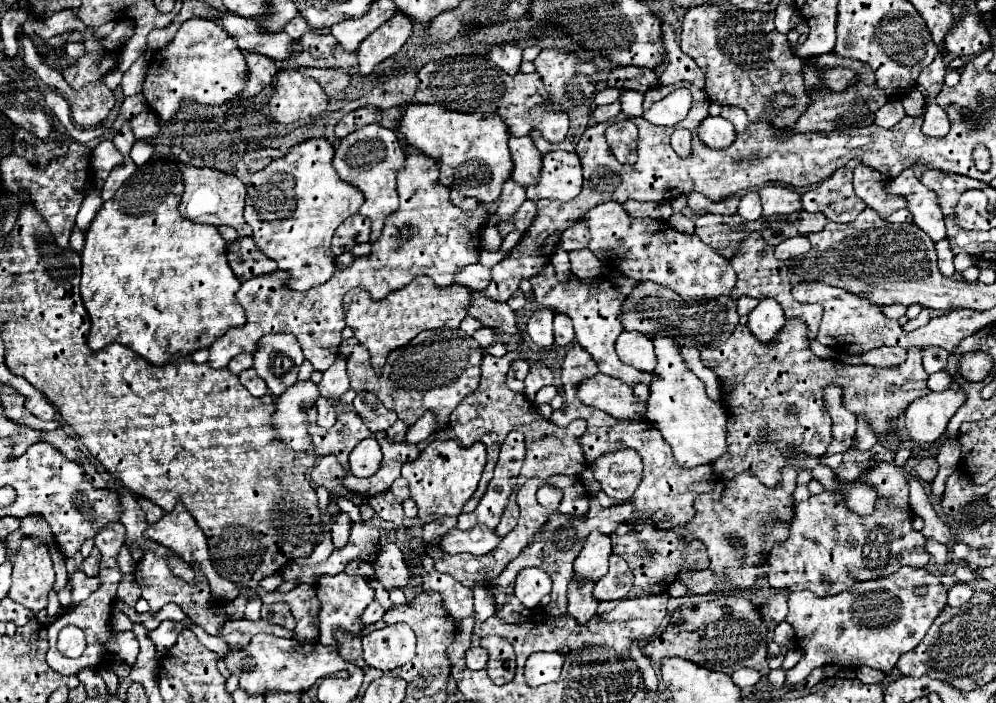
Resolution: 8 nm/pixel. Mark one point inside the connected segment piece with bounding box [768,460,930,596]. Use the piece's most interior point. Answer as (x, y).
(830, 548)

